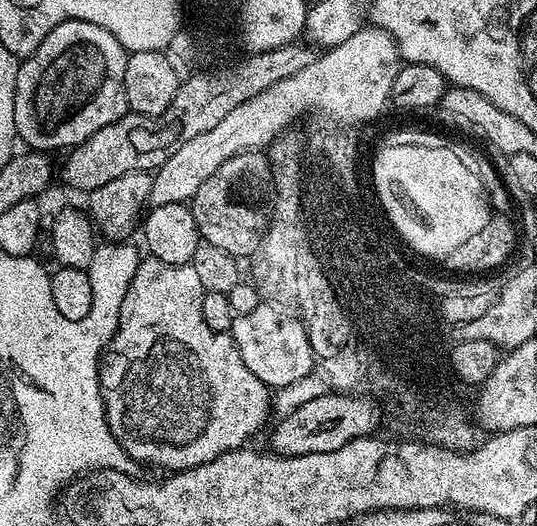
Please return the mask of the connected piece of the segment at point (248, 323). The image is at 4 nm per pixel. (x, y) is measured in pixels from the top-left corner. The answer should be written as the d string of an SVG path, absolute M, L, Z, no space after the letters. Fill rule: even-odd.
M260 302L253 313L235 316L229 334L241 353L241 361L245 361L245 369L269 388L293 385L293 381L301 381L301 377L315 370L315 353L307 331L302 321L288 310Z

